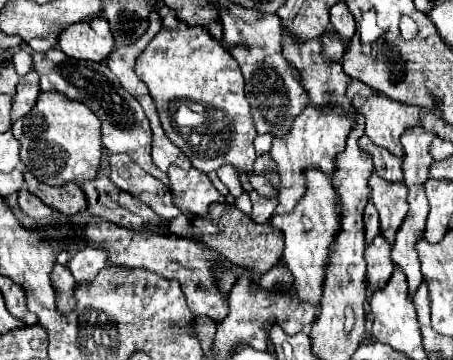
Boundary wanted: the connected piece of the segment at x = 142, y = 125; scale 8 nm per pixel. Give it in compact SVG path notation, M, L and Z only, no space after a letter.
M21 47L33 57L33 67L39 73L39 85L41 91L57 89L59 93L65 93L73 97L75 101L85 103L101 121L101 135L103 135L103 145L109 149L109 153L127 153L139 167L143 167L149 175L157 177L165 185L169 185L167 173L159 171L153 161L151 161L151 127L149 119L143 113L141 105L137 99L129 97L129 93L121 87L117 77L113 77L111 69L105 63L95 63L95 61L77 61L73 57L65 57L61 49L49 49L43 53L37 53L29 47Z

